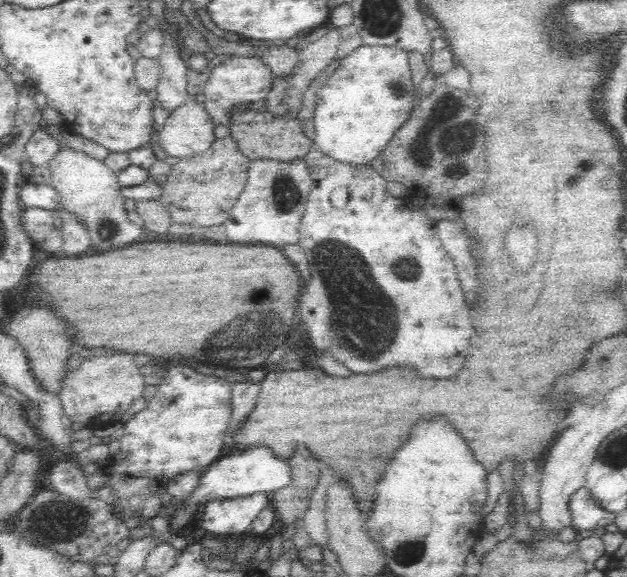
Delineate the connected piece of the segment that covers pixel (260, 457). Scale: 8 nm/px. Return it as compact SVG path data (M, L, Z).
M248 448L240 454L225 453L215 463L202 472L198 486L187 499L178 501L176 509L170 515L168 522L168 536L186 527L196 512L200 512L212 500L226 500L226 498L240 498L257 492L276 492L290 484L290 466L288 460L280 460L272 456L268 448Z

